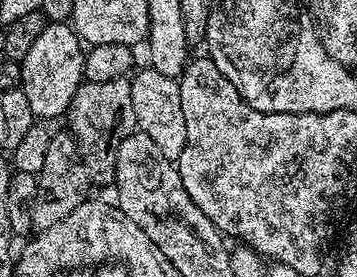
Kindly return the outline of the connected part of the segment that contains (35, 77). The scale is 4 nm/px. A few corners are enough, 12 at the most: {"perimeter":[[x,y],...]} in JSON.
{"perimeter":[[49,22],[19,60],[20,90],[40,121],[67,116],[85,44]]}

